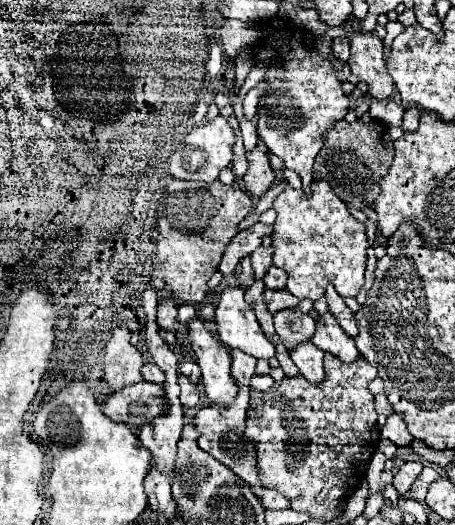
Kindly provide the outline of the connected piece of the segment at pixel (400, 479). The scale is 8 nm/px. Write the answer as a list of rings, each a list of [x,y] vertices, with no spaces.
[[[406,462],[406,464],[402,464],[400,468],[398,468],[398,472],[394,474],[394,488],[400,492],[400,494],[404,494],[404,492],[408,492],[410,490],[410,486],[414,484],[414,480],[418,478],[418,474],[422,472],[422,464],[420,462]]]

